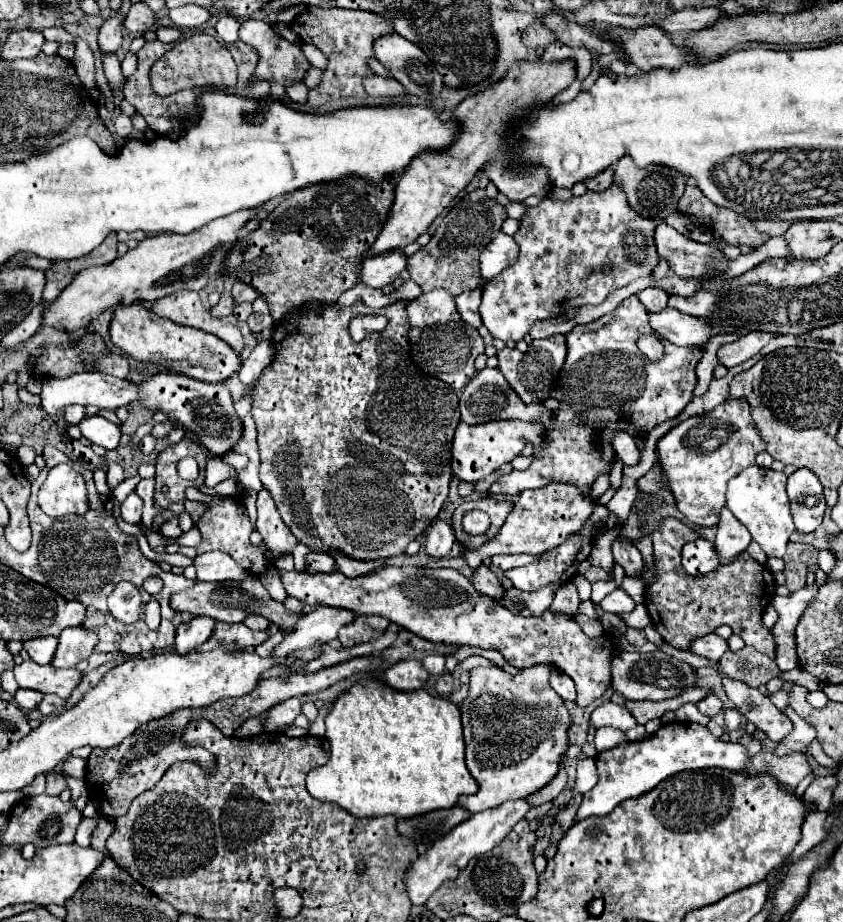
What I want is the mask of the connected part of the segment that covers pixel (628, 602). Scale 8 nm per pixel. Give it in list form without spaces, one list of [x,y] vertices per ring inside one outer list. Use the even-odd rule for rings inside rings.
[[[614,589],[612,593],[608,593],[600,605],[608,613],[628,613],[636,607],[636,603],[630,599],[630,595],[626,595],[622,589]]]

